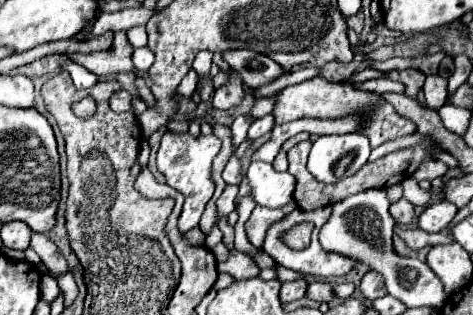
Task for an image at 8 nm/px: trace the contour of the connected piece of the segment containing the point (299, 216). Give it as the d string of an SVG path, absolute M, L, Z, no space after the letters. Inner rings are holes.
M330 206L318 208L318 210L310 210L310 212L306 212L306 210L296 210L296 208L294 208L284 220L278 220L278 222L274 222L274 224L270 226L270 230L266 232L266 238L264 238L264 246L262 246L262 250L264 250L266 254L270 254L270 256L272 256L278 264L282 264L282 266L292 268L292 270L298 270L298 272L314 274L314 276L318 276L318 278L326 278L326 276L344 276L344 274L348 274L348 272L352 270L352 266L354 266L354 260L350 260L350 258L342 258L342 256L338 256L338 254L324 252L322 246L320 246L320 242L318 242L318 230L320 230L322 224L328 220L328 216L330 216ZM302 220L314 222L312 242L310 242L310 246L304 248L304 250L292 250L292 248L288 248L286 244L282 244L280 236L282 236L282 232L286 232L288 228L292 228L294 224L298 224L298 222L302 222Z

